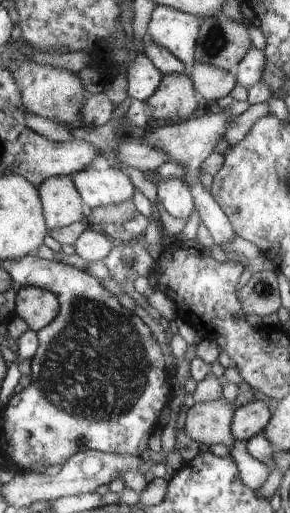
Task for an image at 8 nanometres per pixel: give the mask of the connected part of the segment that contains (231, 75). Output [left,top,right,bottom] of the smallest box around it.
[191,62,239,102]

